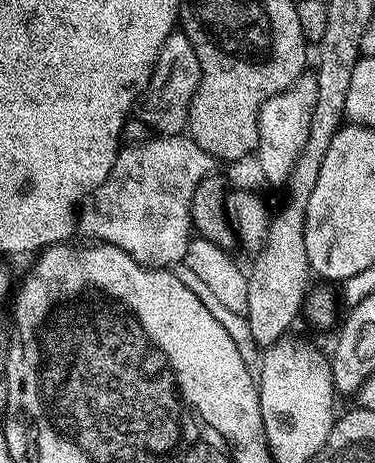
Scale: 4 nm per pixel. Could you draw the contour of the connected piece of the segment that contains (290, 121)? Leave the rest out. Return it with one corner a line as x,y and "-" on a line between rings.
315,75
301,76
285,91
265,99
259,112
259,142
254,156
259,157
259,169
269,184
286,186
301,151
305,151
316,102
317,79

